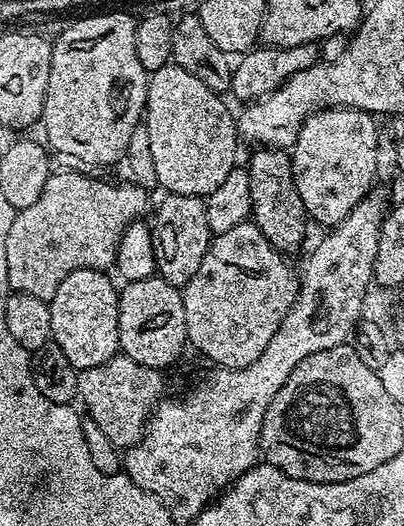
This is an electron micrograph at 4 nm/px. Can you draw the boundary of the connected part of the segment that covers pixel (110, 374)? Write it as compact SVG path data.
M117 354L109 358L109 362L101 362L101 366L82 369L78 375L78 399L81 402L83 400L82 411L86 419L97 422L97 427L105 433L109 442L113 442L115 448L132 448L143 437L151 411L164 399L164 373L157 368L141 366L141 362L133 362L133 358Z

